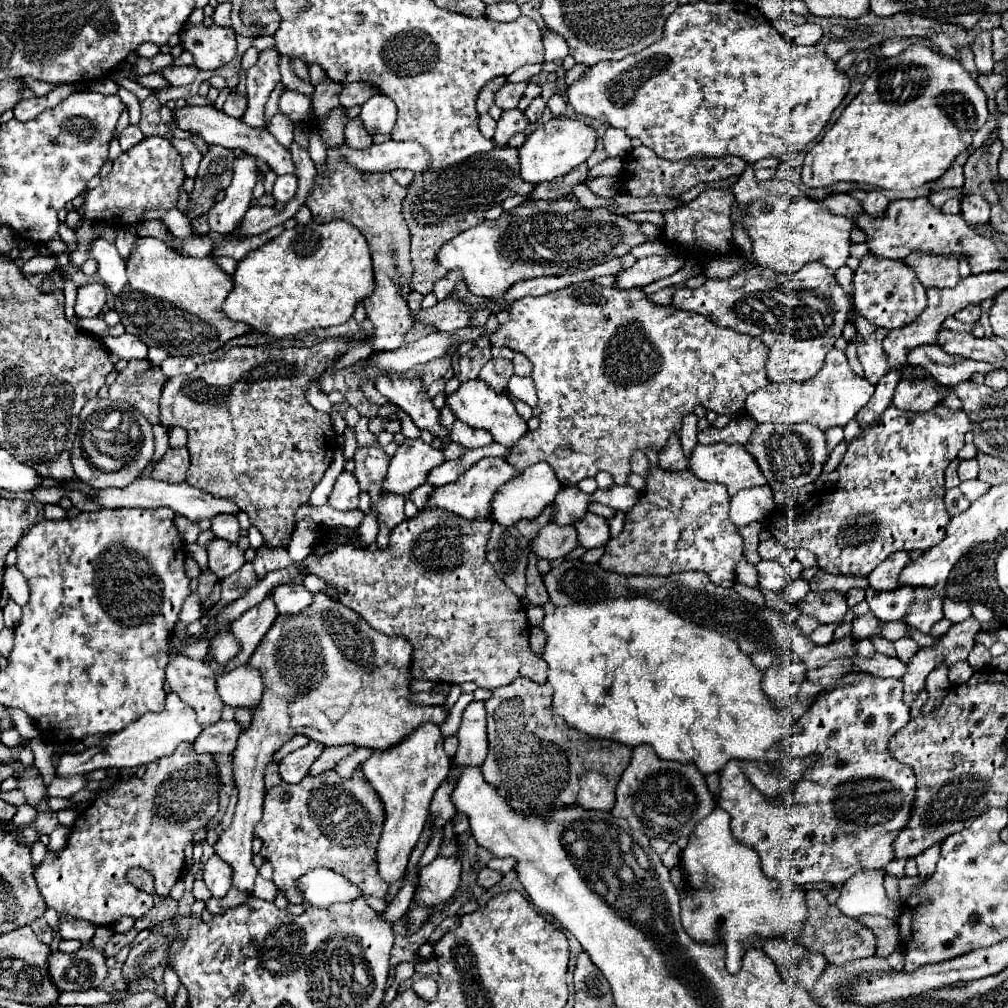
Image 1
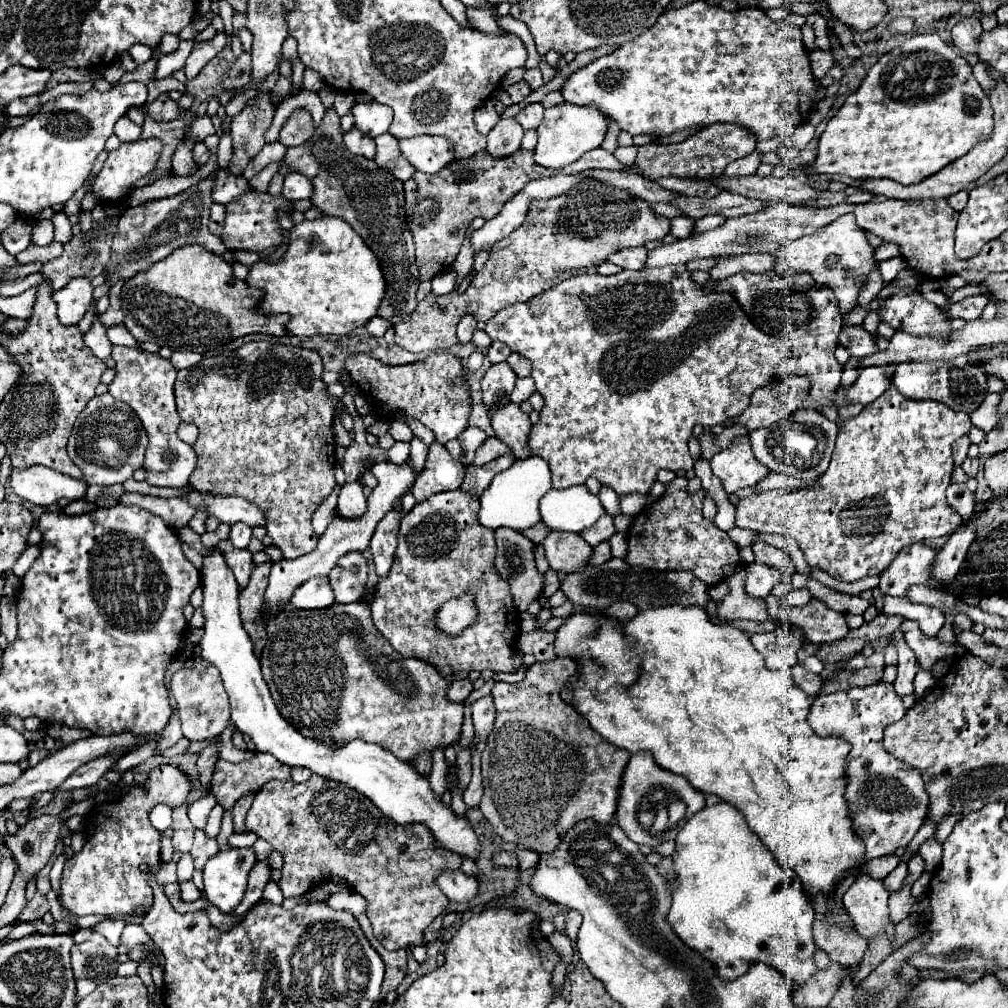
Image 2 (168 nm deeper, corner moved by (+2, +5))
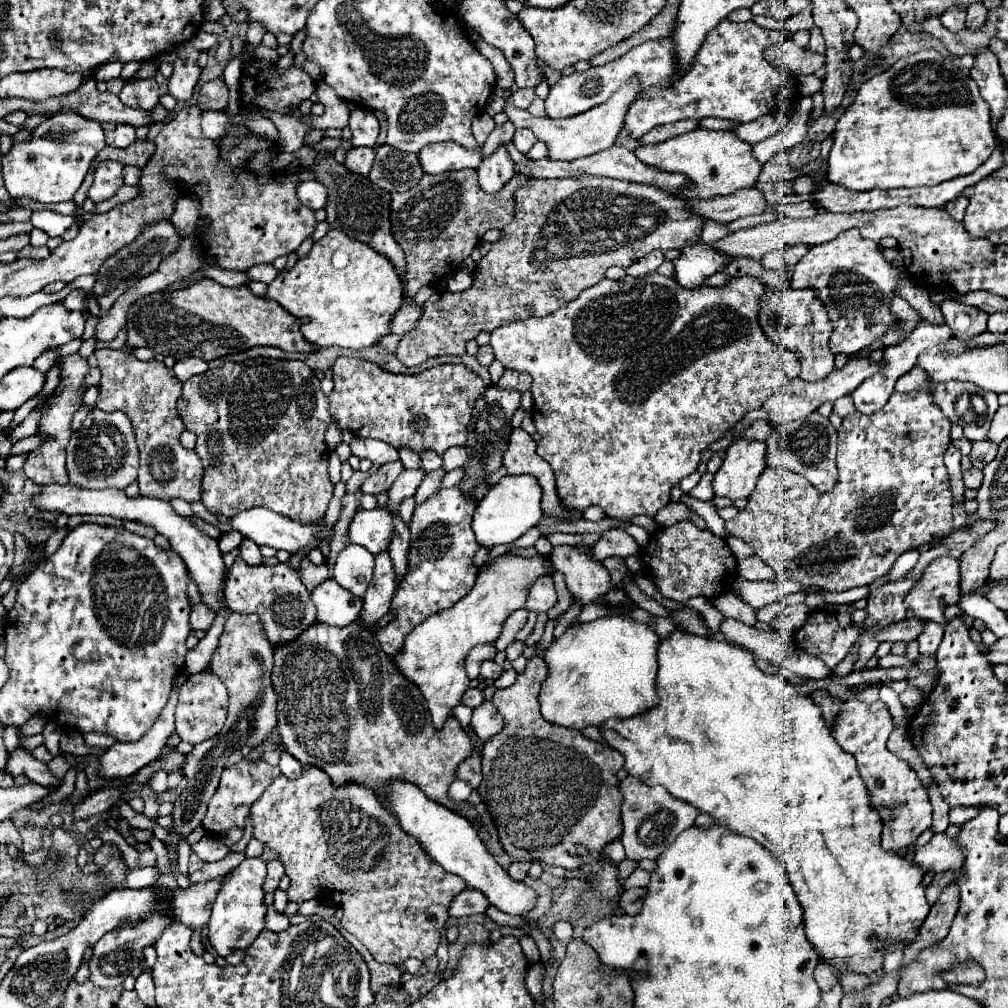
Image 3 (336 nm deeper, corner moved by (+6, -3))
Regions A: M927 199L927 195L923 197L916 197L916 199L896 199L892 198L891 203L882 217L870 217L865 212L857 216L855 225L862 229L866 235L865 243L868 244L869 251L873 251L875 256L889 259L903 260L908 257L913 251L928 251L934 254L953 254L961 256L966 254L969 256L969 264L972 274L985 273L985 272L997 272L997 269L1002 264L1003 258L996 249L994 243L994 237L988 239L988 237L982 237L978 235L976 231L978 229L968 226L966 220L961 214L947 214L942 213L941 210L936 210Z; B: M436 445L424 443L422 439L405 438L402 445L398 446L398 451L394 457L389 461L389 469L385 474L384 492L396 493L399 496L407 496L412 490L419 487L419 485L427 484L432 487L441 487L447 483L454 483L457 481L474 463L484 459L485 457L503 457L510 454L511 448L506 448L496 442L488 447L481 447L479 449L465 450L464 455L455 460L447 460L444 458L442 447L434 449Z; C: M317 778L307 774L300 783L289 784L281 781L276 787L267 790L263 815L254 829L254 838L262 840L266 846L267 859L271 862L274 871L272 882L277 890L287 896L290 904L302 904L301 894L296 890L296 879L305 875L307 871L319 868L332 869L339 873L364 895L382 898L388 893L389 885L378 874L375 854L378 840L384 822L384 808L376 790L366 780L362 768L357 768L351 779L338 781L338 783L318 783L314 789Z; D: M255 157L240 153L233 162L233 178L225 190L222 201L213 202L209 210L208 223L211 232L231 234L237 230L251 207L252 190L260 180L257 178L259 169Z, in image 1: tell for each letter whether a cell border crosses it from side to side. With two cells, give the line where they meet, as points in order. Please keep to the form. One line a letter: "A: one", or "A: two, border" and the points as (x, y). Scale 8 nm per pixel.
A: one
B: two, border (446, 460), (435, 466), (425, 476), (425, 483)
C: one
D: one

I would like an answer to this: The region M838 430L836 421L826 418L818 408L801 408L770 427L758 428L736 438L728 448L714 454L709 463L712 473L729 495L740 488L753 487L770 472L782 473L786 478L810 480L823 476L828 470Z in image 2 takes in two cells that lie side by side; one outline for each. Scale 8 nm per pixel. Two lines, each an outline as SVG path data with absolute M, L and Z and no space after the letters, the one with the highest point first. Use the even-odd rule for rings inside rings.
M801 408L770 427L749 431L749 440L754 456L770 472L810 480L823 476L828 470L838 430L836 421L826 418L818 408Z
M749 435L733 440L728 448L714 454L709 463L712 473L720 479L724 491L729 495L740 488L753 487L770 474L768 467L754 456Z

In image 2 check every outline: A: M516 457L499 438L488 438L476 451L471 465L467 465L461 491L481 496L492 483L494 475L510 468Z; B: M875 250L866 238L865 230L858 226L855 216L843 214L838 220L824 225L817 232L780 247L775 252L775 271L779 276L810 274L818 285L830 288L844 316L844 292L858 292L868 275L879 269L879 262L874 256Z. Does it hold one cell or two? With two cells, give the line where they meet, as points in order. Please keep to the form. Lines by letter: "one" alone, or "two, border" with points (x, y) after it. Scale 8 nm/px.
A: two, border (510, 453), (497, 455), (482, 465), (470, 465)
B: one

